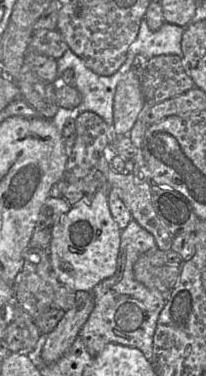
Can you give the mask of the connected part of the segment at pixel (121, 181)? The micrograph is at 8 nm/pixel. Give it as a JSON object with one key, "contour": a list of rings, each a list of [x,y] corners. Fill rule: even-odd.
{"contour":[[[110,144],[103,153],[98,158],[96,170],[105,175],[111,188],[121,191],[121,199],[132,218],[154,236],[157,247],[167,254],[172,249],[174,237],[163,226],[153,206],[152,182],[136,183],[132,173],[116,173],[111,167],[115,154],[110,153]]]}

